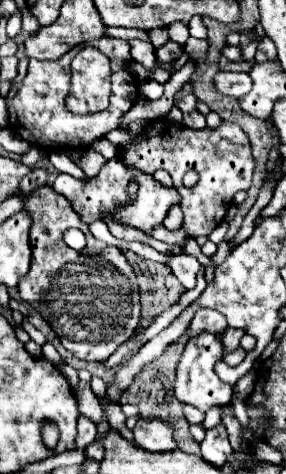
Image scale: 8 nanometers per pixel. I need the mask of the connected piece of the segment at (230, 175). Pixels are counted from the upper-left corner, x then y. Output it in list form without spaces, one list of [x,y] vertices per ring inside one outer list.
[[[160,118],[148,122],[142,134],[132,138],[132,142],[120,144],[118,150],[120,162],[124,166],[134,166],[144,174],[154,174],[162,168],[172,176],[174,184],[176,174],[186,174],[188,170],[198,172],[200,180],[196,182],[196,186],[186,188],[184,184],[178,184],[176,188],[180,192],[180,206],[184,210],[182,230],[186,232],[186,236],[192,238],[210,236],[210,232],[224,220],[234,194],[250,188],[256,166],[250,152],[248,136],[242,132],[238,124],[232,122],[222,122],[214,130],[192,130],[186,126],[178,126],[166,118]]]

